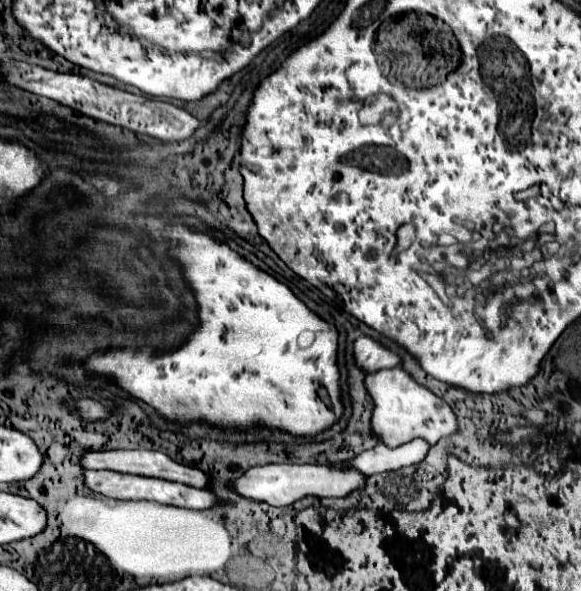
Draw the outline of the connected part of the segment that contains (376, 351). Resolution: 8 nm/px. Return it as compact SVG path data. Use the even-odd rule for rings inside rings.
M359 336L355 340L353 350L357 364L367 372L377 372L381 368L395 368L403 362L397 352L389 350L387 346L383 346L379 340L373 340L371 336Z

